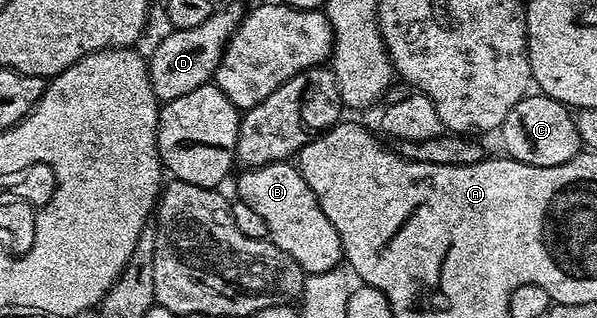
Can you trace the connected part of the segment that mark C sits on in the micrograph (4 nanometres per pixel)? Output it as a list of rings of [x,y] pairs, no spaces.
[[[529,93],[521,101],[517,101],[517,105],[509,109],[509,117],[505,117],[501,134],[503,147],[507,150],[504,152],[525,165],[538,167],[561,165],[581,151],[577,125],[567,104],[558,103],[542,93]]]

